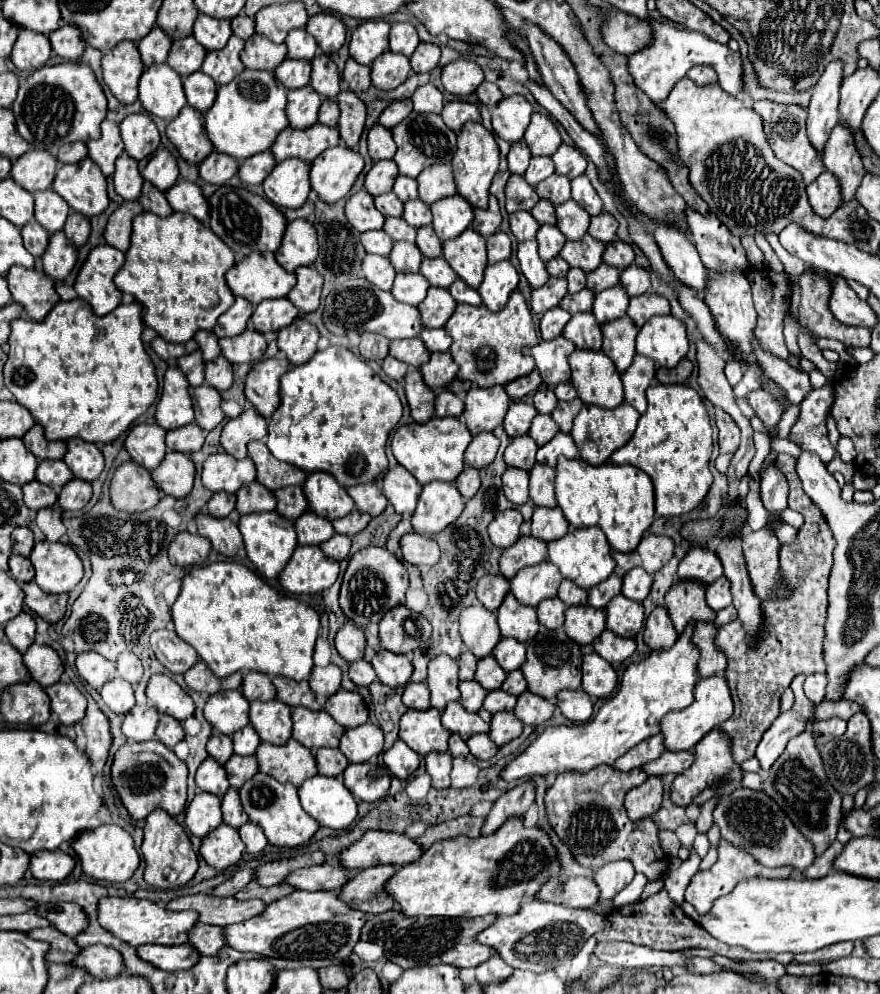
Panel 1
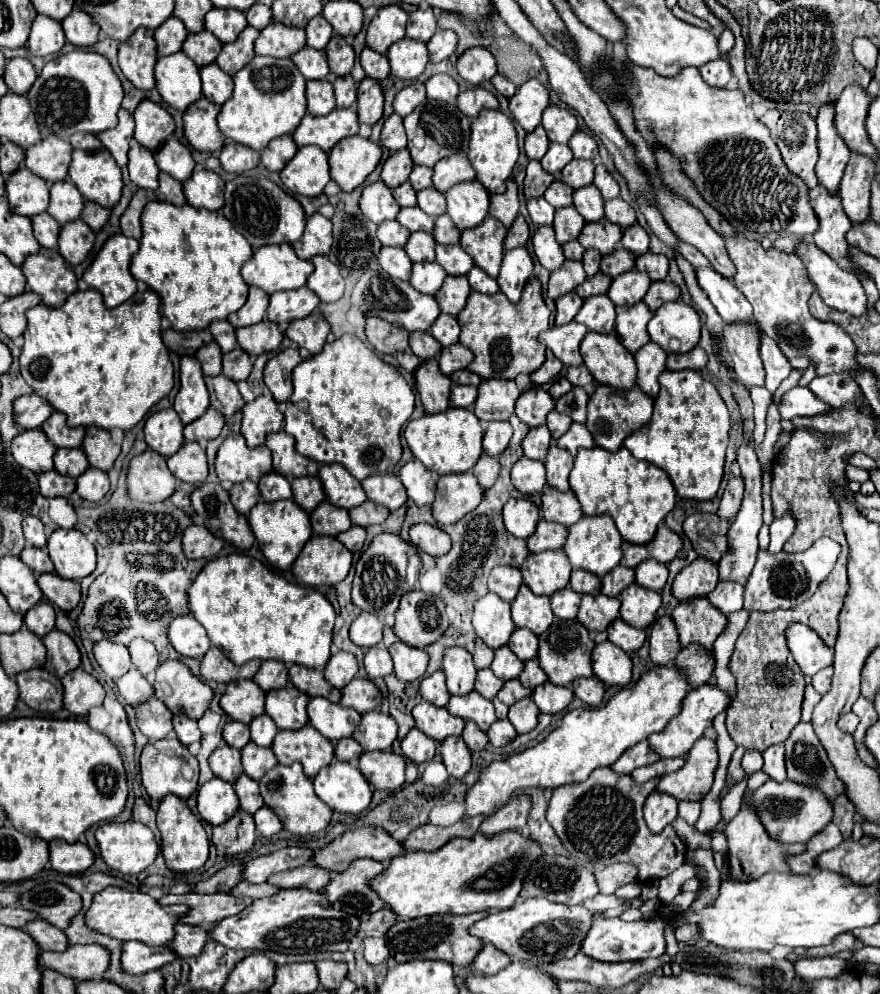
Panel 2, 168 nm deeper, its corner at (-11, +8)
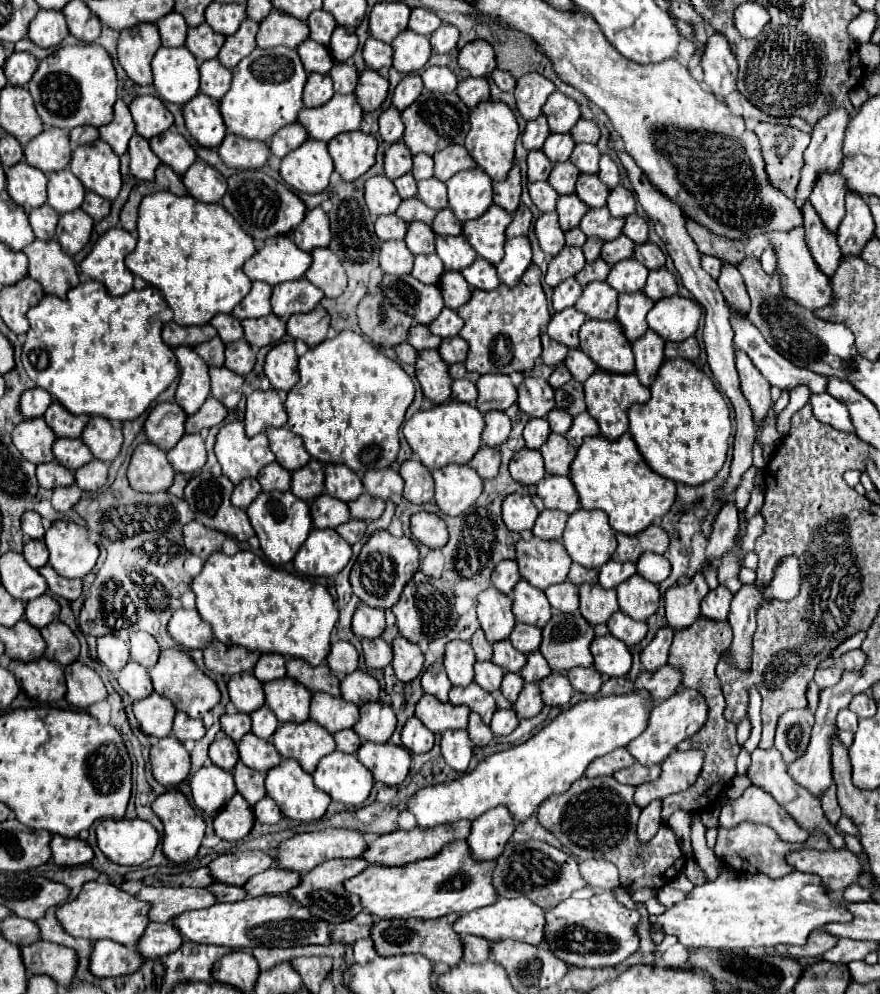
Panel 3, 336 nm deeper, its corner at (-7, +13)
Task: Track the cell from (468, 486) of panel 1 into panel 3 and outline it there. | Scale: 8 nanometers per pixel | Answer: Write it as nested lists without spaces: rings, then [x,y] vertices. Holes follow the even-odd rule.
[[[480,447],[478,453],[472,457],[470,467],[482,477],[482,479],[492,479],[498,473],[500,467],[500,453],[498,449],[492,447]]]

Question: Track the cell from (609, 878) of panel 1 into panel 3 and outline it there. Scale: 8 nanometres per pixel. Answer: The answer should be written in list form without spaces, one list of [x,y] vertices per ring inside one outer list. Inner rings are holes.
[[[592,859],[592,861],[580,861],[580,873],[588,881],[588,885],[596,891],[616,889],[620,885],[618,881],[618,867],[610,861]]]

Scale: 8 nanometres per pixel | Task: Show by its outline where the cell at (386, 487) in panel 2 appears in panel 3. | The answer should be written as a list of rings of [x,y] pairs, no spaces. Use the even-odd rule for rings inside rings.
[[[380,469],[380,471],[368,471],[362,479],[364,491],[372,497],[388,499],[394,493],[402,493],[404,481],[394,469]]]

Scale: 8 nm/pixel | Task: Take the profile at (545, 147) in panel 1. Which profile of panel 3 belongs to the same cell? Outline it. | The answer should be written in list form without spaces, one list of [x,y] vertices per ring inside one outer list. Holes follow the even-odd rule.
[[[554,91],[542,107],[542,113],[548,117],[552,133],[568,133],[580,119],[578,103],[560,91]]]

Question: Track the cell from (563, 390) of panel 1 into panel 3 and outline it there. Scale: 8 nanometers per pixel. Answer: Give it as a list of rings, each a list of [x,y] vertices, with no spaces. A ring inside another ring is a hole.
[[[570,349],[564,365],[572,373],[572,377],[580,383],[584,383],[596,371],[596,363],[588,355],[584,355],[580,349]]]

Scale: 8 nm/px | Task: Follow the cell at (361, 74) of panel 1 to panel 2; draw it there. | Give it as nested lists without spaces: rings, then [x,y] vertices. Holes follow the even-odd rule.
[[[364,48],[360,54],[360,64],[366,72],[366,76],[376,78],[376,80],[384,80],[390,74],[390,64],[388,58],[380,52],[372,52],[372,48]]]

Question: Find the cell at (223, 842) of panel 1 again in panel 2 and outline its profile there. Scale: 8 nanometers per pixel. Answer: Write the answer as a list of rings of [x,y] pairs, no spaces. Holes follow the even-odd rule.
[[[238,810],[228,822],[214,828],[212,842],[224,854],[240,854],[248,852],[254,846],[256,828],[254,820],[248,812]]]

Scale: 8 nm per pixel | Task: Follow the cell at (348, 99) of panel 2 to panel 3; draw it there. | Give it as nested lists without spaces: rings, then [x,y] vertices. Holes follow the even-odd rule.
[[[334,63],[334,67],[328,73],[334,81],[334,91],[336,93],[352,93],[356,83],[358,83],[358,73],[352,63]]]

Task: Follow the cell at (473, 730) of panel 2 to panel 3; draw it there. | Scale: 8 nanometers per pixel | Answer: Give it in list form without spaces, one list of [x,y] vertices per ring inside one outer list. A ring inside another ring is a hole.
[[[470,713],[470,723],[468,723],[468,735],[470,735],[470,741],[474,743],[474,745],[480,745],[480,747],[484,747],[484,745],[488,745],[490,741],[492,741],[492,731],[490,731],[490,727],[488,725],[484,725],[482,721],[480,721],[480,715],[476,715],[476,713]]]

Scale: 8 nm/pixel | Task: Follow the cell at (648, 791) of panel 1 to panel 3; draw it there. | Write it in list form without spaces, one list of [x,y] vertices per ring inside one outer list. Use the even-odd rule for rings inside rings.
[[[656,799],[646,805],[638,819],[638,837],[640,841],[650,841],[662,823],[662,801]]]

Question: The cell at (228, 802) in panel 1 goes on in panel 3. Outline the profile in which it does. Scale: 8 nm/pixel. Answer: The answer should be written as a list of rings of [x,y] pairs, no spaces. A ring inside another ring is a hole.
[[[238,763],[234,767],[232,775],[234,775],[234,781],[236,781],[238,793],[248,801],[248,805],[256,805],[266,795],[262,773],[248,769],[244,763]]]

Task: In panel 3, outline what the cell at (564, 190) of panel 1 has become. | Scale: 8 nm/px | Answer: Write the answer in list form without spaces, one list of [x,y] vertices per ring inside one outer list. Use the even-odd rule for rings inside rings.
[[[576,145],[570,155],[570,163],[576,165],[578,171],[586,175],[598,173],[598,161],[600,161],[600,151],[596,145]]]

